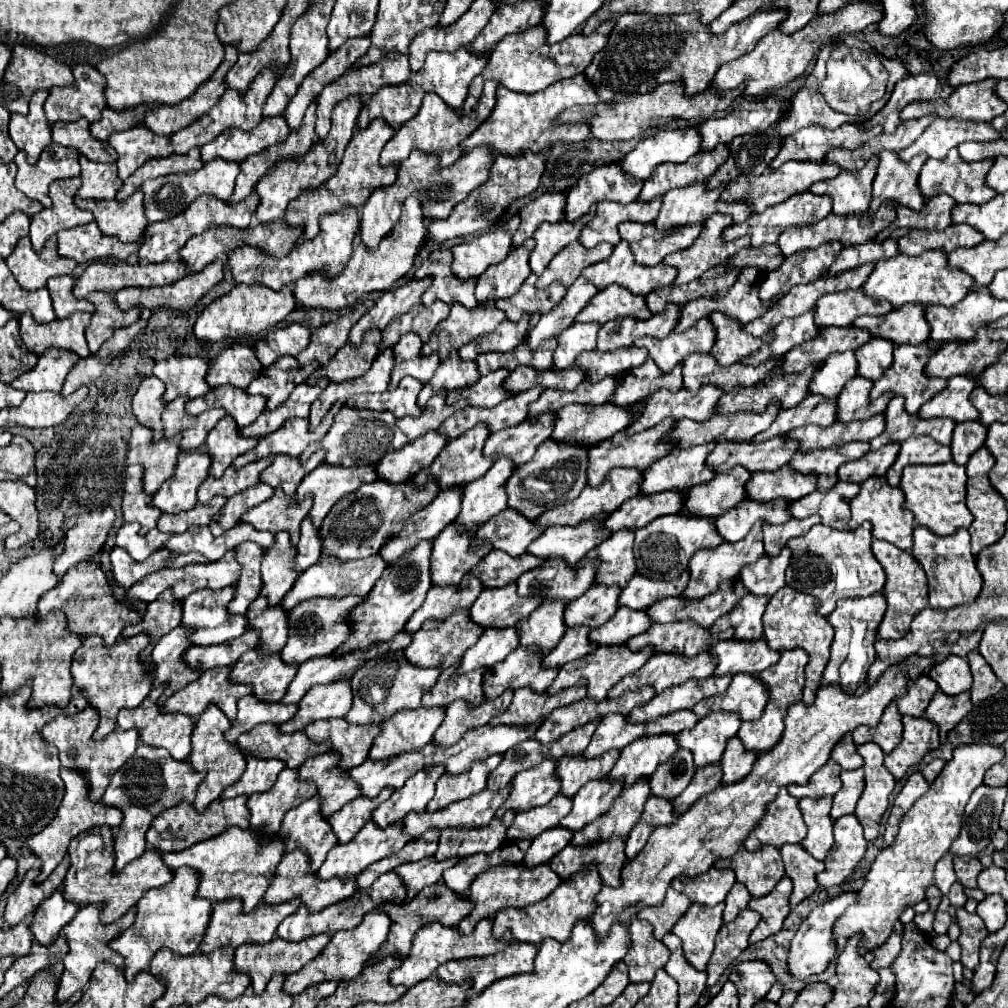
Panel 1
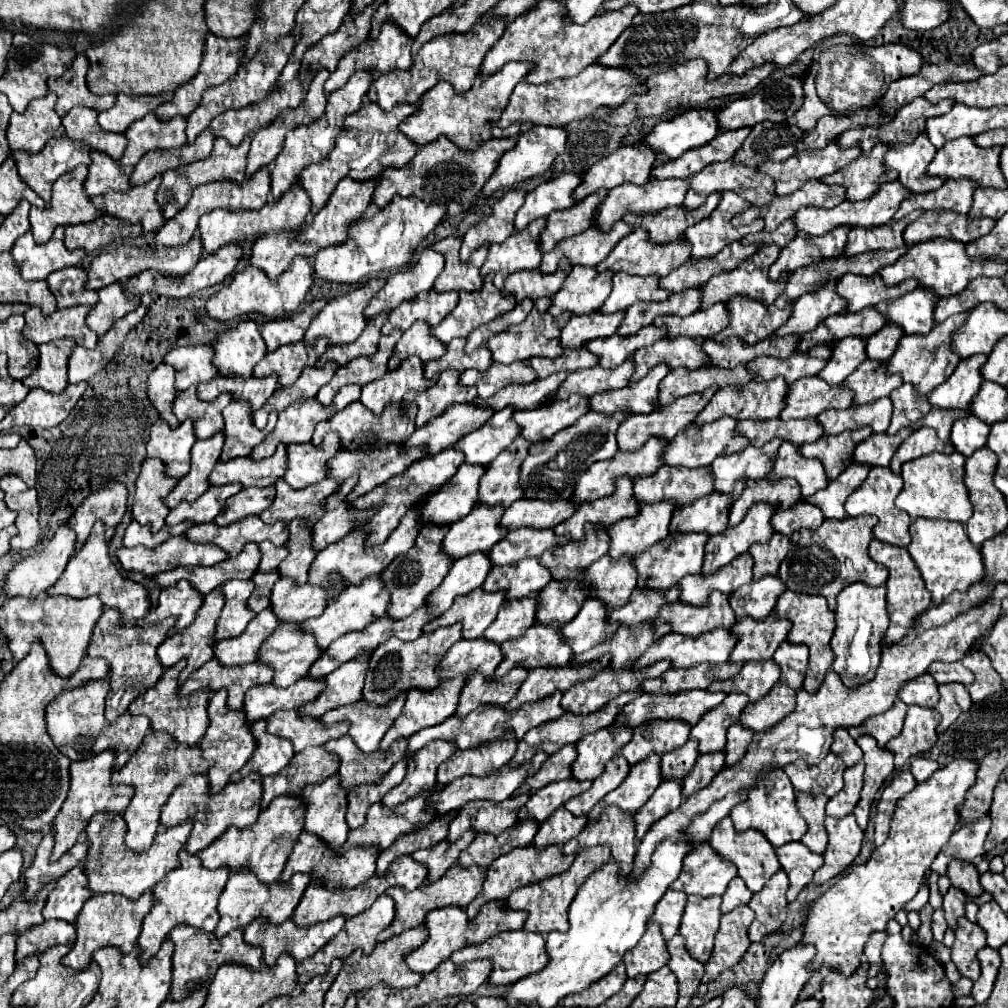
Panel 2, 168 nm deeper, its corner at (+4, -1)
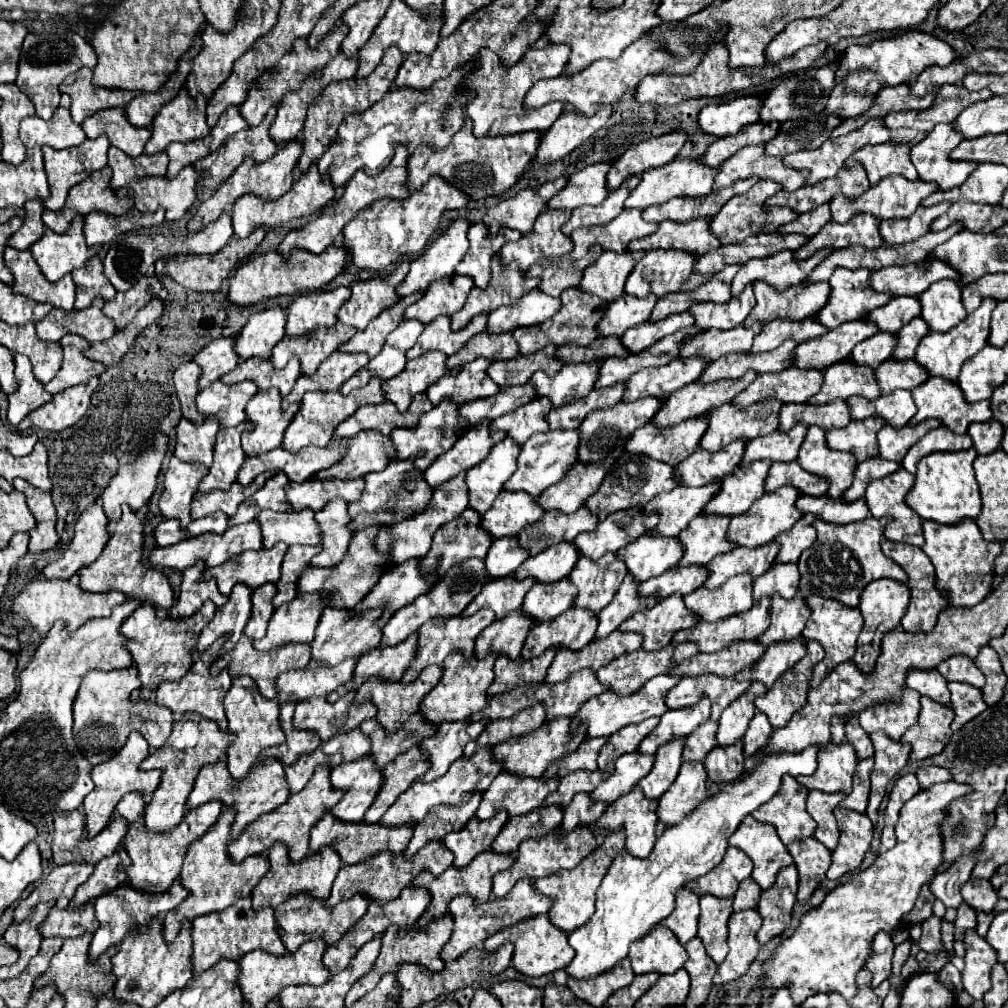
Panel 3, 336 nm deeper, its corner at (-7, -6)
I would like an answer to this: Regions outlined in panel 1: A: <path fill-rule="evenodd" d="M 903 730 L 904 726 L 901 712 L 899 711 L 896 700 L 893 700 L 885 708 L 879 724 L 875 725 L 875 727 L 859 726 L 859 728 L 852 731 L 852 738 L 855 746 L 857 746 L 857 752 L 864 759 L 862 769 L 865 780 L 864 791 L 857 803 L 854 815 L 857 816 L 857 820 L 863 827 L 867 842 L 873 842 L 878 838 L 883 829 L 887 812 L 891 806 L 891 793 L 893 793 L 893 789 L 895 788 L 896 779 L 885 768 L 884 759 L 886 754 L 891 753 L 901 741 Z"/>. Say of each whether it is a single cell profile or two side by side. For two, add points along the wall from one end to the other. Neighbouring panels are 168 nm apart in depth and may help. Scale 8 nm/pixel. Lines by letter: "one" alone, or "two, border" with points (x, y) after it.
A: two, border (857, 746), (863, 742), (872, 741), (886, 753)

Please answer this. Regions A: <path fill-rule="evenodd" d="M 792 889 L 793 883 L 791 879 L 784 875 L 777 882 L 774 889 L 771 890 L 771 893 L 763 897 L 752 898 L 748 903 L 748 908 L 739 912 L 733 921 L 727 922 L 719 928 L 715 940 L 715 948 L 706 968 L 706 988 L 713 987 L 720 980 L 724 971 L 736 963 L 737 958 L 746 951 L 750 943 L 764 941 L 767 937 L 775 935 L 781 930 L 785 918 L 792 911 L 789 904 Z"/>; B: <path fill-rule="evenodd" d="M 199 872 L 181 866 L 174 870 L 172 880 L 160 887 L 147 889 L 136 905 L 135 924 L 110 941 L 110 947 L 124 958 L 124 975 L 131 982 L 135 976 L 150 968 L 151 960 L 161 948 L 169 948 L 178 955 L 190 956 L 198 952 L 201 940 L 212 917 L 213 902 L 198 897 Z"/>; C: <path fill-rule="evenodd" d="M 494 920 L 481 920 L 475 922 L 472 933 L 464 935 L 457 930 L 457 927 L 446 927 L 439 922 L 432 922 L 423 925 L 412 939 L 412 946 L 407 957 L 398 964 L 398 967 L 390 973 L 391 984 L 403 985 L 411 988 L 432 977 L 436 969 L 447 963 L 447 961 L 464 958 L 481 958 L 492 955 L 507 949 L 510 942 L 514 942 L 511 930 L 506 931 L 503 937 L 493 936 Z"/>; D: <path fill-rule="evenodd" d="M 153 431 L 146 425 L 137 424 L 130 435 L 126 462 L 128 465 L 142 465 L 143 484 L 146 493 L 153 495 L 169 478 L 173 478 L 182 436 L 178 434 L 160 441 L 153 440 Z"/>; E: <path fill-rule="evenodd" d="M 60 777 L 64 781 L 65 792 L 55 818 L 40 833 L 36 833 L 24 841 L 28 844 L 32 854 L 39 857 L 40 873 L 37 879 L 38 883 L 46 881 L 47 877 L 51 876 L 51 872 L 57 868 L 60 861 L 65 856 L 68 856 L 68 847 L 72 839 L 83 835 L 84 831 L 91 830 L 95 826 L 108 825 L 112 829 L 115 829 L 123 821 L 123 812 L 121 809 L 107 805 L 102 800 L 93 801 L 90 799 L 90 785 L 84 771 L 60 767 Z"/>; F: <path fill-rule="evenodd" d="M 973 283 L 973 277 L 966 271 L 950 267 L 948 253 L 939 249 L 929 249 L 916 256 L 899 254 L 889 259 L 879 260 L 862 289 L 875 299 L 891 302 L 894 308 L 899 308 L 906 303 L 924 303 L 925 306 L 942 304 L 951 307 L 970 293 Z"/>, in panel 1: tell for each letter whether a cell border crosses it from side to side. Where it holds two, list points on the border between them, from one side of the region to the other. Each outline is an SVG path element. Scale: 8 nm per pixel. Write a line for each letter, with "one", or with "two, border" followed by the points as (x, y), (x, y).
A: two, border (748, 908), (755, 910), (760, 917), (750, 932), (748, 937), (749, 943)
B: one
C: one
D: one
E: one
F: one

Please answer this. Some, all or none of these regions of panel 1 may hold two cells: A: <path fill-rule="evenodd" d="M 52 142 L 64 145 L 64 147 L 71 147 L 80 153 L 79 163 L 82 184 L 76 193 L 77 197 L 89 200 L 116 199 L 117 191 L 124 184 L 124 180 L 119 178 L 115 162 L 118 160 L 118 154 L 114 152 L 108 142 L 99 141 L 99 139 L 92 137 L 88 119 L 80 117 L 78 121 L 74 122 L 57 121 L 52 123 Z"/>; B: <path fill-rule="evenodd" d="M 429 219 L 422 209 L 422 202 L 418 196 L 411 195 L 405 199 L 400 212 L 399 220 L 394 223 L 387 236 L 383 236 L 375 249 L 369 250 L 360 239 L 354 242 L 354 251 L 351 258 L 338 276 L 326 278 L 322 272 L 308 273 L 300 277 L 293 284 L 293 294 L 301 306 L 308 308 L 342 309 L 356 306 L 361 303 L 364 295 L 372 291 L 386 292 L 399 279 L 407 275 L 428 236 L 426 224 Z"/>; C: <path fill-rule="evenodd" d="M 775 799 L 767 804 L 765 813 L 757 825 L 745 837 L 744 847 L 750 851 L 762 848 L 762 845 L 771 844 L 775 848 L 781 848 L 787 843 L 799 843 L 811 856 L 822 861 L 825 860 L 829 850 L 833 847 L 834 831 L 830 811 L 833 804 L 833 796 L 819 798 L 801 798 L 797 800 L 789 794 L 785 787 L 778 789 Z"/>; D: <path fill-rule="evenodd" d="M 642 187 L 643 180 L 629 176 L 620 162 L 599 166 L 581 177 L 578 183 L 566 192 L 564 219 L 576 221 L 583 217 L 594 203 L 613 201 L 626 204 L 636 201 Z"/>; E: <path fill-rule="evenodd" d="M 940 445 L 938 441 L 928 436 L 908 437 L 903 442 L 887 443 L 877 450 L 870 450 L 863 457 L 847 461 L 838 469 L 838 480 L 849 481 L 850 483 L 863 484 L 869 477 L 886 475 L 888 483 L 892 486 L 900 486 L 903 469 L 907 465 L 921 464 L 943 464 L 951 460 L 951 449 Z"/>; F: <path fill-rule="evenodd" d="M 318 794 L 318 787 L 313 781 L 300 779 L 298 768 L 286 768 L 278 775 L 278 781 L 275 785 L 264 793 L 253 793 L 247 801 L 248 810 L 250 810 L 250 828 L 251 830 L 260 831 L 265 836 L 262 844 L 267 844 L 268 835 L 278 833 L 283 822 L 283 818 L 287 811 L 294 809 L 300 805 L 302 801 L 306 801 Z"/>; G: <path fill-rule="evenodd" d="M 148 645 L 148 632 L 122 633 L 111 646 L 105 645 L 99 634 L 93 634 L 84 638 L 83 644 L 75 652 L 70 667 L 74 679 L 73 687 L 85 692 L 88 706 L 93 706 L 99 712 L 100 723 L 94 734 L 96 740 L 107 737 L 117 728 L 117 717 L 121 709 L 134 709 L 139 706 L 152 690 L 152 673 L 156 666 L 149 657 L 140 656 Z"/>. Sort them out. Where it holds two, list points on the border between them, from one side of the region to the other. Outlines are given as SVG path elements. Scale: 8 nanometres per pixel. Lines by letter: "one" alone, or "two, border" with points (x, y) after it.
A: two, border (80, 155), (83, 154), (93, 161), (114, 162)
B: one
C: two, border (798, 800), (797, 805), (801, 818), (807, 827), (806, 835), (800, 843)
D: one
E: two, border (900, 442), (896, 458), (886, 470), (886, 474)
F: one
G: one

